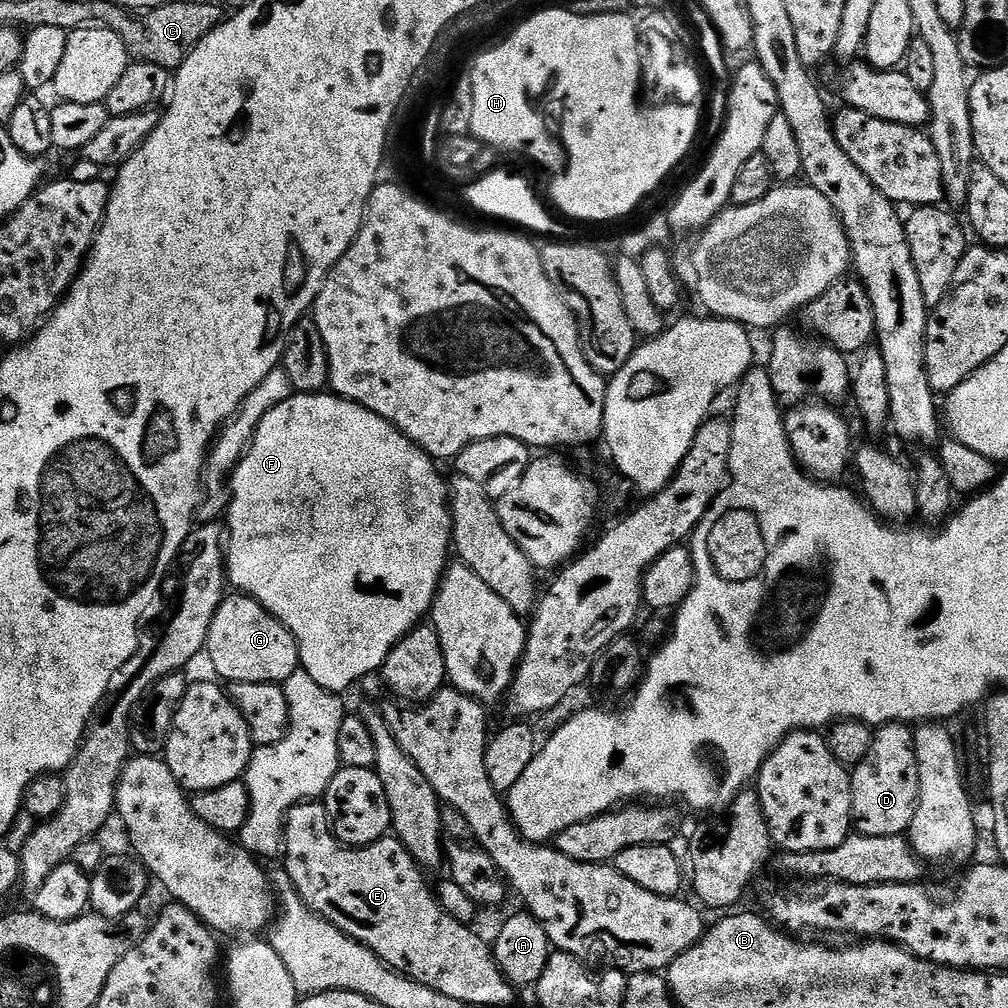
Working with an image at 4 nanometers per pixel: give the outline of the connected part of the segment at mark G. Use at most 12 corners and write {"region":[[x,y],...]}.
{"region":[[225,595],[206,656],[232,684],[300,668],[290,630],[252,596]]}

